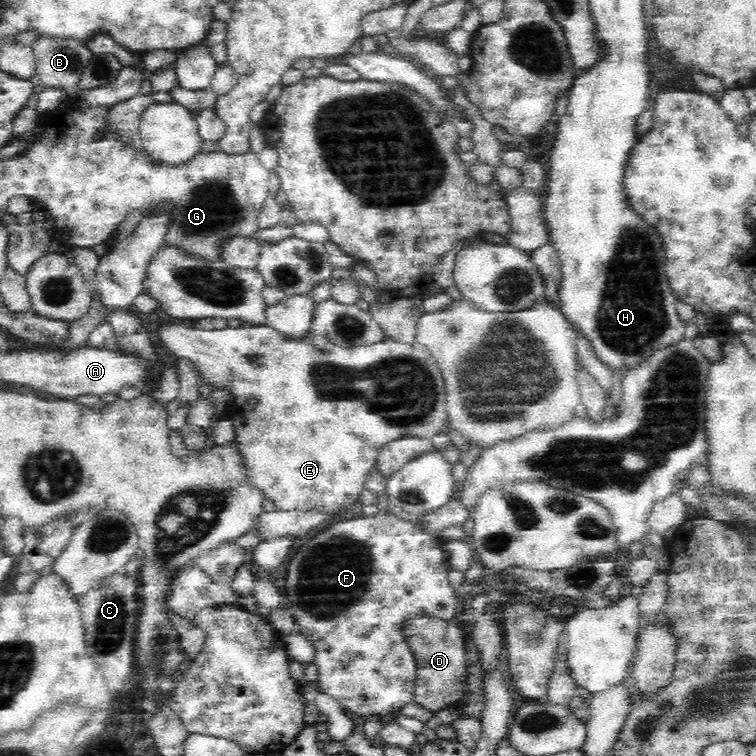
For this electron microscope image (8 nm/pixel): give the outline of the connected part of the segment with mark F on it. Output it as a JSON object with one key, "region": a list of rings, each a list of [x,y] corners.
{"region":[[[368,510],[361,517],[334,522],[324,532],[318,533],[305,543],[302,542],[291,554],[288,570],[286,570],[290,574],[288,574],[288,578],[285,578],[286,582],[283,583],[286,586],[281,586],[286,588],[283,590],[284,596],[288,596],[284,600],[296,619],[297,632],[303,630],[316,649],[314,663],[318,667],[317,682],[320,692],[332,696],[349,715],[359,715],[360,718],[364,718],[368,716],[384,717],[391,713],[398,714],[401,708],[413,701],[417,667],[414,655],[402,635],[402,620],[418,615],[454,619],[457,596],[448,583],[448,572],[451,568],[446,564],[443,544],[444,539],[424,533],[416,524],[401,519],[391,512]]]}

